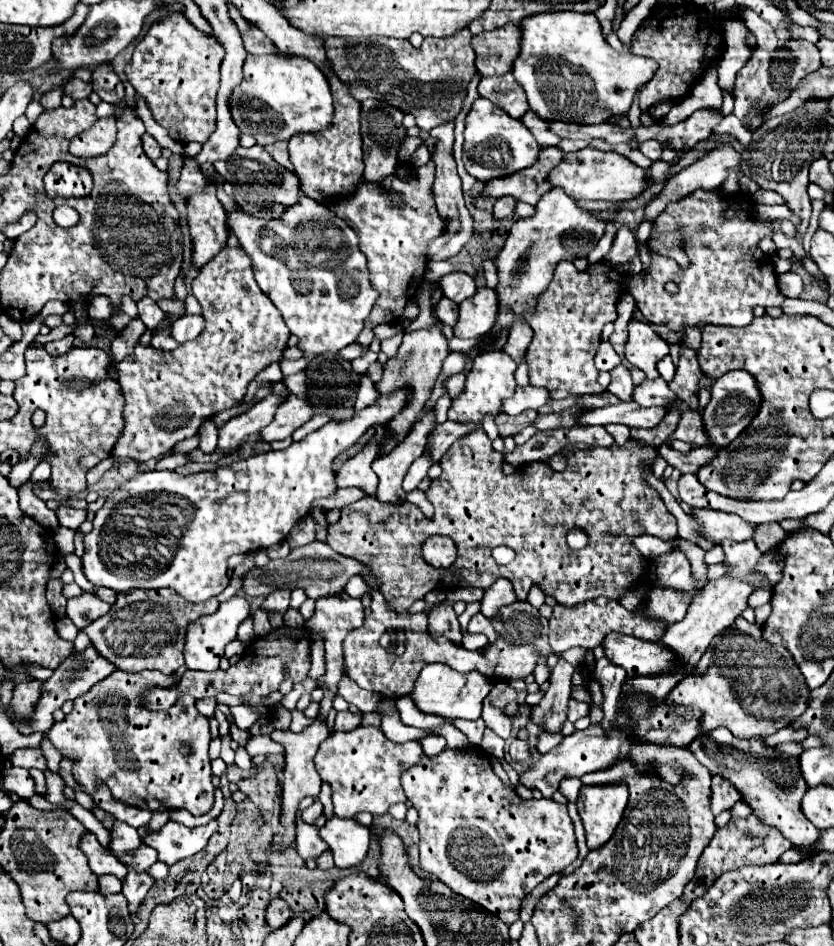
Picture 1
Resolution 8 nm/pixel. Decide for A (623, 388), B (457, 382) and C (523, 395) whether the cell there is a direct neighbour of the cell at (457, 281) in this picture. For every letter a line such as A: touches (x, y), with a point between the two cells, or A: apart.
A: apart
B: apart
C: apart

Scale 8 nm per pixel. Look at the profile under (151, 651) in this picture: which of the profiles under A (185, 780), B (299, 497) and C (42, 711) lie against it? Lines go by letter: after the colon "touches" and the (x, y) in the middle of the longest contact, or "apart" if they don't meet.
A: touches (145, 669)
B: touches (154, 588)
C: touches (103, 656)

